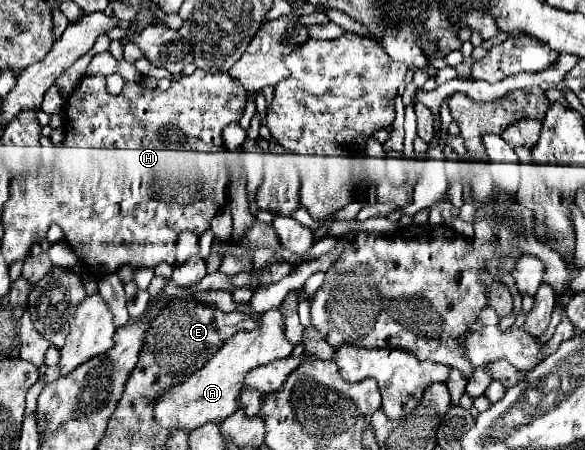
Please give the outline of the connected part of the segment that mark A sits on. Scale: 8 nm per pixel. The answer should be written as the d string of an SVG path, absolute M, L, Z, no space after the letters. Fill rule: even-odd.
M271 309L261 315L261 323L255 331L239 331L225 341L225 345L187 381L171 387L167 393L157 397L153 405L153 419L161 429L183 429L193 431L205 423L221 423L225 417L237 411L237 397L241 393L245 375L257 365L265 365L275 359L289 357L293 345L285 339L283 315L279 309Z

